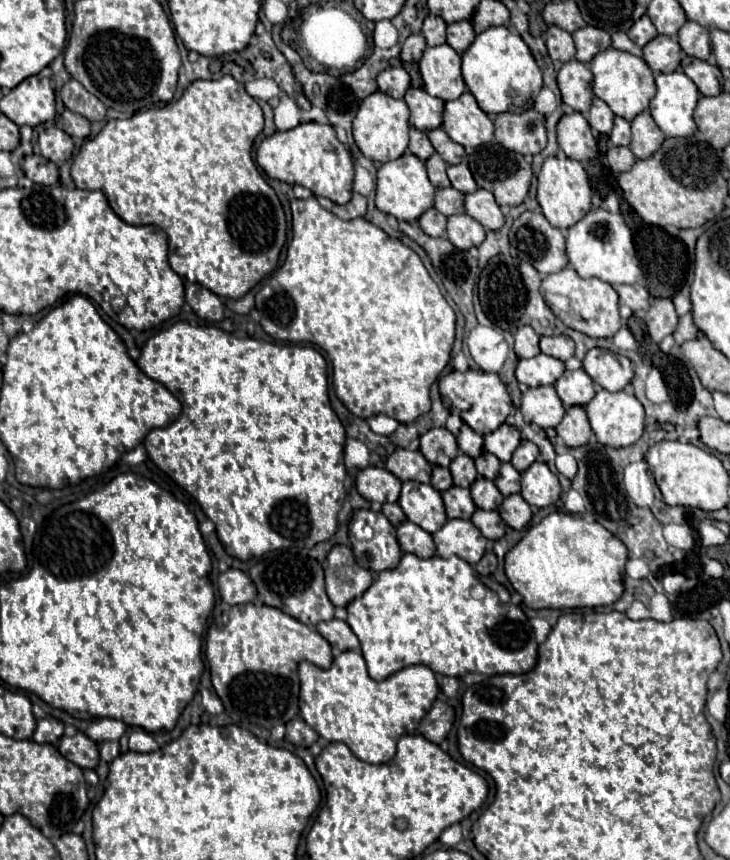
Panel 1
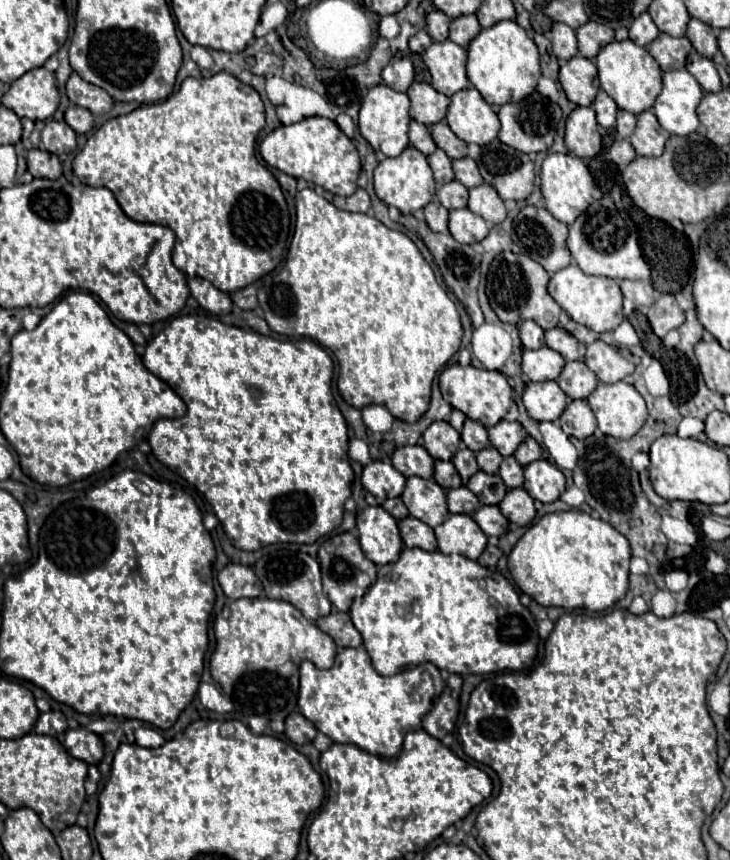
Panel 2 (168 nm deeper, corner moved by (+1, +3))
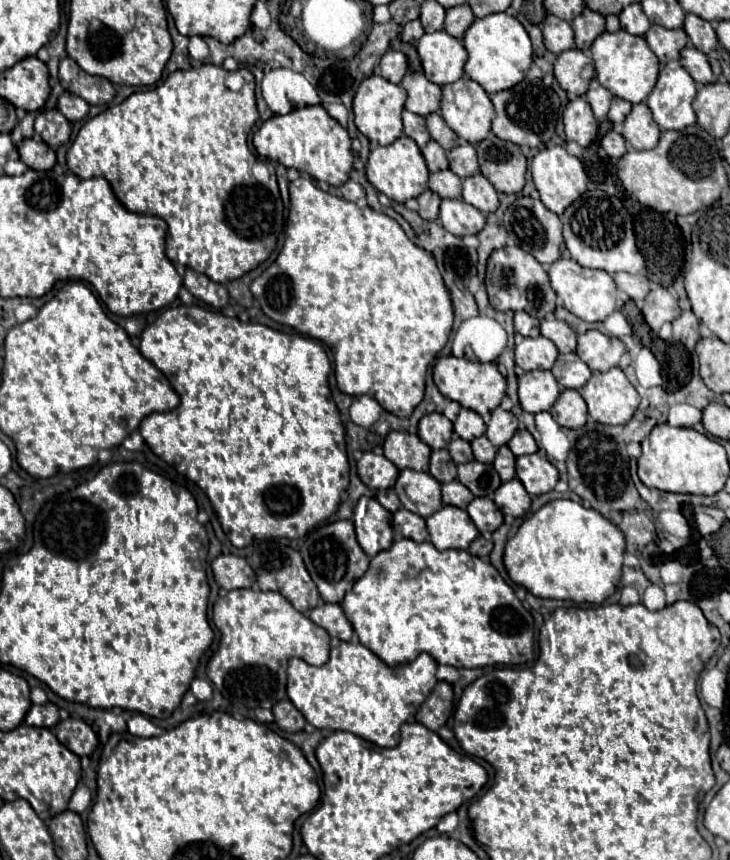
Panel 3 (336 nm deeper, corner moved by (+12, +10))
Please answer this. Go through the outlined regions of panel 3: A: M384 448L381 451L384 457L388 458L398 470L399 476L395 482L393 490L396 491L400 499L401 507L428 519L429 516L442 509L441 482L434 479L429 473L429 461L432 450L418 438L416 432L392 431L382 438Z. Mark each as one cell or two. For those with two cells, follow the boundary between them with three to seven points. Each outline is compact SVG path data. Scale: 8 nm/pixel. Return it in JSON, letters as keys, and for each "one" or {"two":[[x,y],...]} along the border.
{"A":{"two":[[400,470],[411,468],[428,471]]}}

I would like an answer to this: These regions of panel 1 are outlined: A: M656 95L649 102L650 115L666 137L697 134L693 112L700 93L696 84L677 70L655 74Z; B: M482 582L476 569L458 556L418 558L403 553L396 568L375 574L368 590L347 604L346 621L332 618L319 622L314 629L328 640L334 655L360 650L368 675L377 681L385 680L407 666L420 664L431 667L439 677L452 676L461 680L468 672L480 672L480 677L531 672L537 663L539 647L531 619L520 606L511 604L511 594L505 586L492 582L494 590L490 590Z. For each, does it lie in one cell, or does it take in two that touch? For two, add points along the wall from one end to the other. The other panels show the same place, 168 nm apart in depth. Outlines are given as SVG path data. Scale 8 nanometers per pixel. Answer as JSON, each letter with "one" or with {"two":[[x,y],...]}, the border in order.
{"A":"one","B":{"two":[[345,621],[357,637],[360,649]]}}

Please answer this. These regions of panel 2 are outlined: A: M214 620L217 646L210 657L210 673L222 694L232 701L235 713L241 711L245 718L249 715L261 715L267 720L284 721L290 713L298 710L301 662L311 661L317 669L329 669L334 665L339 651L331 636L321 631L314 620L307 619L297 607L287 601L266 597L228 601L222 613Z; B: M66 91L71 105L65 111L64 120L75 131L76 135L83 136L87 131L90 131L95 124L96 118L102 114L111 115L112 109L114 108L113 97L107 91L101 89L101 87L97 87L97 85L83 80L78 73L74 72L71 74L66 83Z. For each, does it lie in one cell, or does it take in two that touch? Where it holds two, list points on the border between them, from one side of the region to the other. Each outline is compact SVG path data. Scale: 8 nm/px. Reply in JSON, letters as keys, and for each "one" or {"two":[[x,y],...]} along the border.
{"A":"one","B":{"two":[[71,104],[84,106],[96,117]]}}

